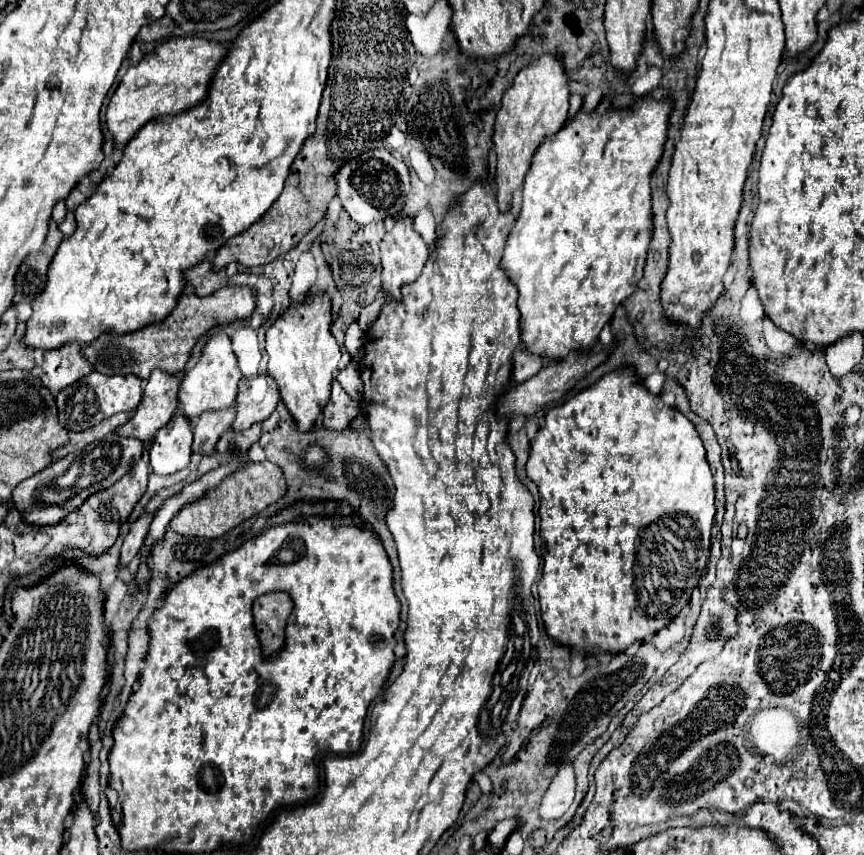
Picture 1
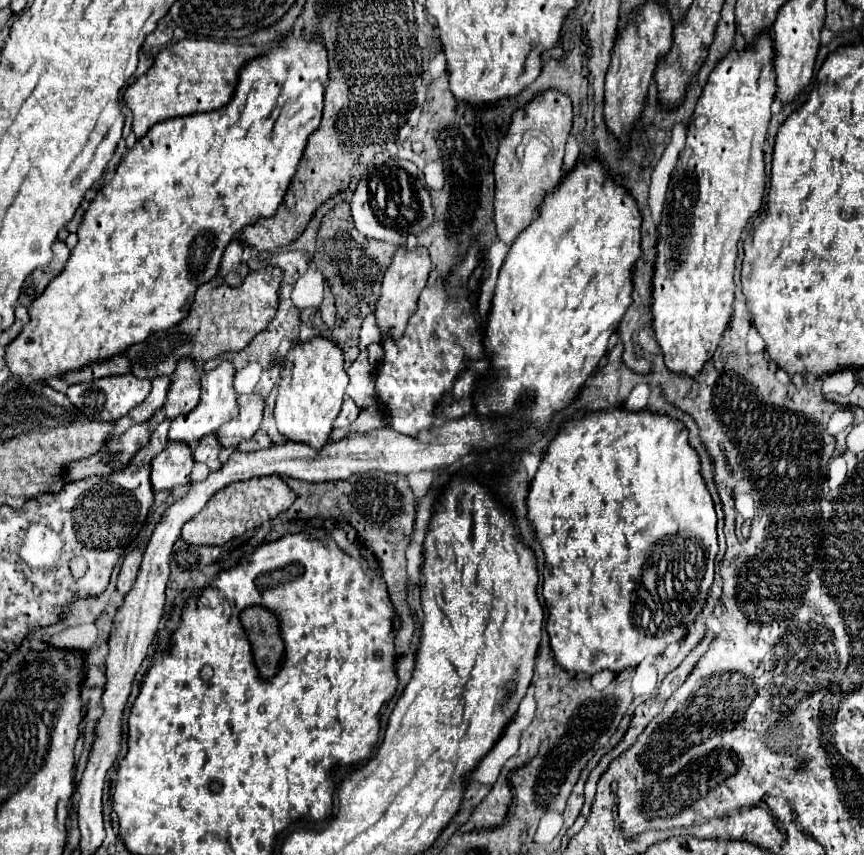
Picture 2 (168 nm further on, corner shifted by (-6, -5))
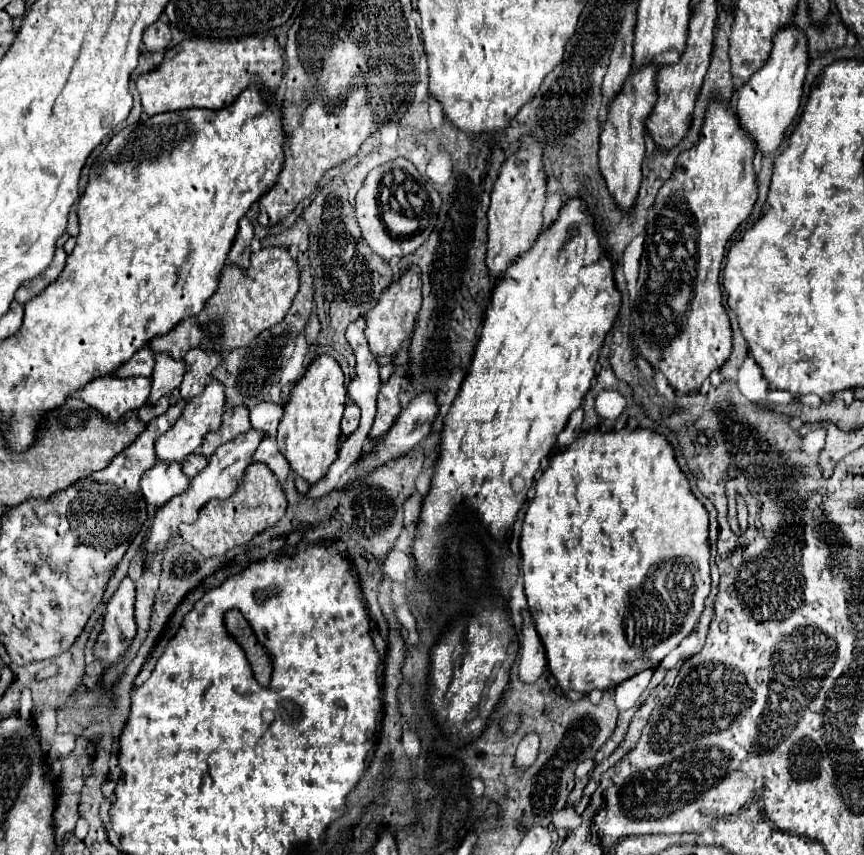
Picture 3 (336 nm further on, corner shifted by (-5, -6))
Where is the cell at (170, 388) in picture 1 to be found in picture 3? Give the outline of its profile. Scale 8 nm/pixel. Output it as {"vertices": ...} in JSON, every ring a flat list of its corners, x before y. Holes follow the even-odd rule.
{"vertices":[[198,347,190,349,184,357,186,361,186,373,180,383,180,387,172,393,176,399,192,399,194,395,200,395,202,389,212,381,212,371,222,363,220,353,208,353]]}

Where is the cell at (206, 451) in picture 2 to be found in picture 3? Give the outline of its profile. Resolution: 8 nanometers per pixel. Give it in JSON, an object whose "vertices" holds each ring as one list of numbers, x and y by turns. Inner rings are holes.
{"vertices":[[194,453,194,455,190,455,190,459,186,459,186,463,182,463,182,471,188,479,192,479,196,473,200,473,206,467,206,463,208,463,206,457]]}

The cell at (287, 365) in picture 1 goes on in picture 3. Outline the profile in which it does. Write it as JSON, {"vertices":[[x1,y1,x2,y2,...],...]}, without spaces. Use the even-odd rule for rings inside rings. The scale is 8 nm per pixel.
{"vertices":[[320,355,308,367,306,375,292,387,290,399,284,407,284,417,278,425,278,447,288,459,290,469,300,475,306,483,318,483,338,459,340,443,340,419,344,413,346,389,344,373,334,357]]}

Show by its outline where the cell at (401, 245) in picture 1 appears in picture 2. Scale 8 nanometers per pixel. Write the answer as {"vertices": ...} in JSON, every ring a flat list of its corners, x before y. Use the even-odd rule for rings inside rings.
{"vertices":[[401,246,401,248,395,252,393,262,391,262,391,266,387,268,387,274,385,274,385,278,383,278,381,296,379,296,377,310,375,310,379,328,381,328,383,334,393,332,393,336,401,336,401,332,403,332,405,326,407,326,409,316,415,312,417,298,419,298,421,290,423,290,425,284,427,284,429,272,431,272,431,260,429,260,429,252,427,252,425,248,409,250,407,246]]}

